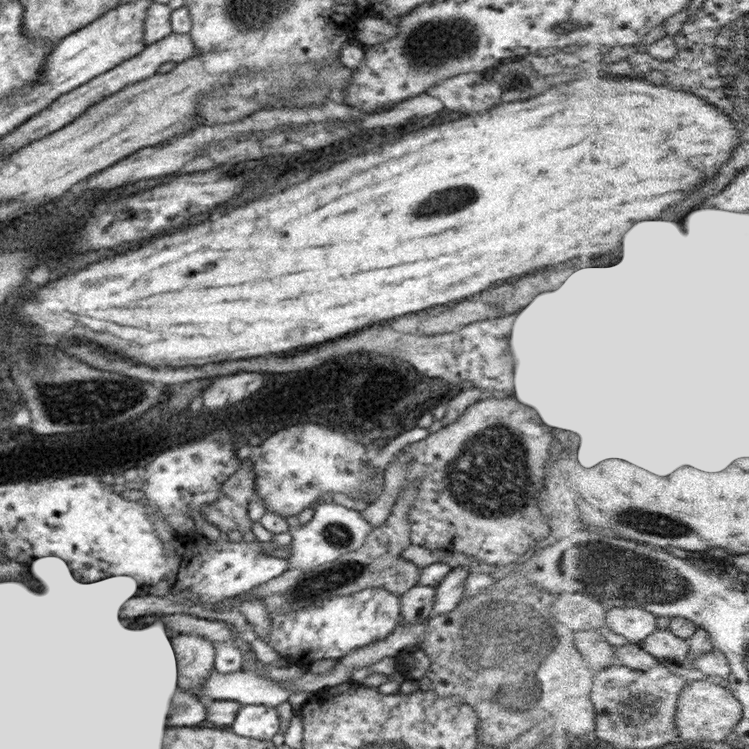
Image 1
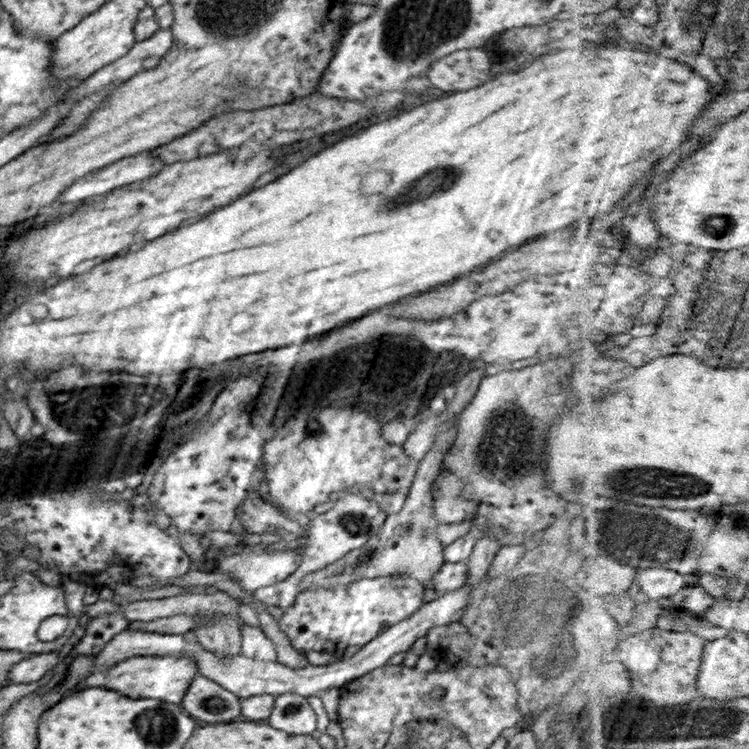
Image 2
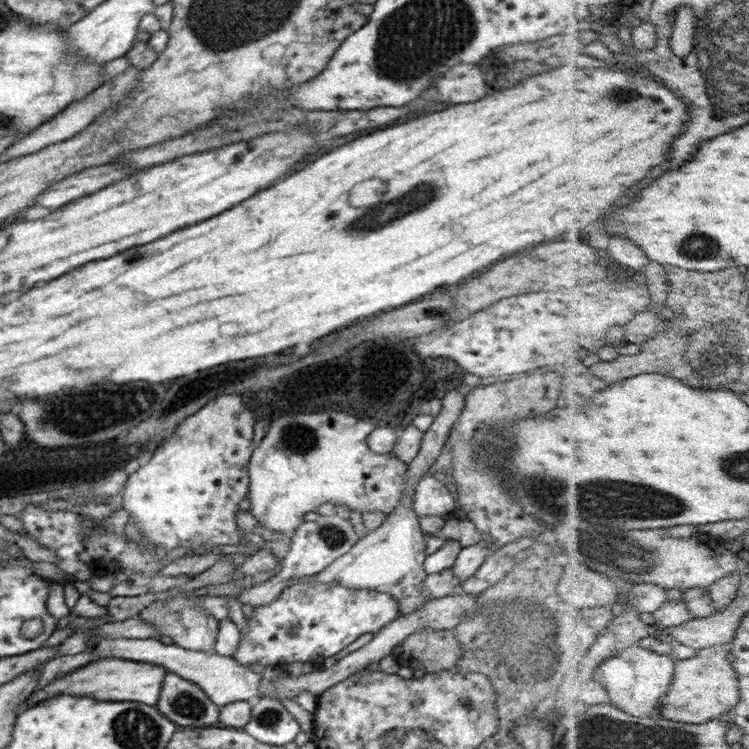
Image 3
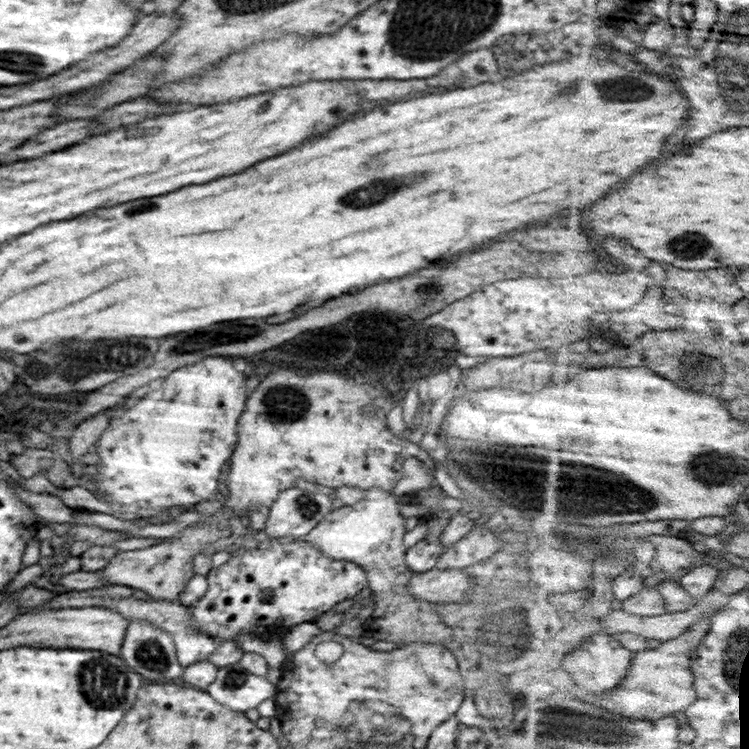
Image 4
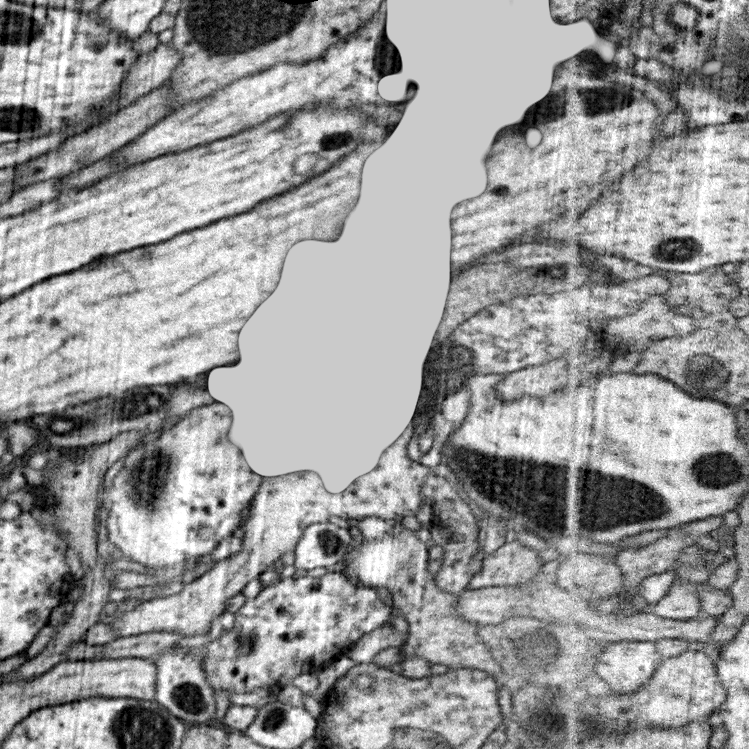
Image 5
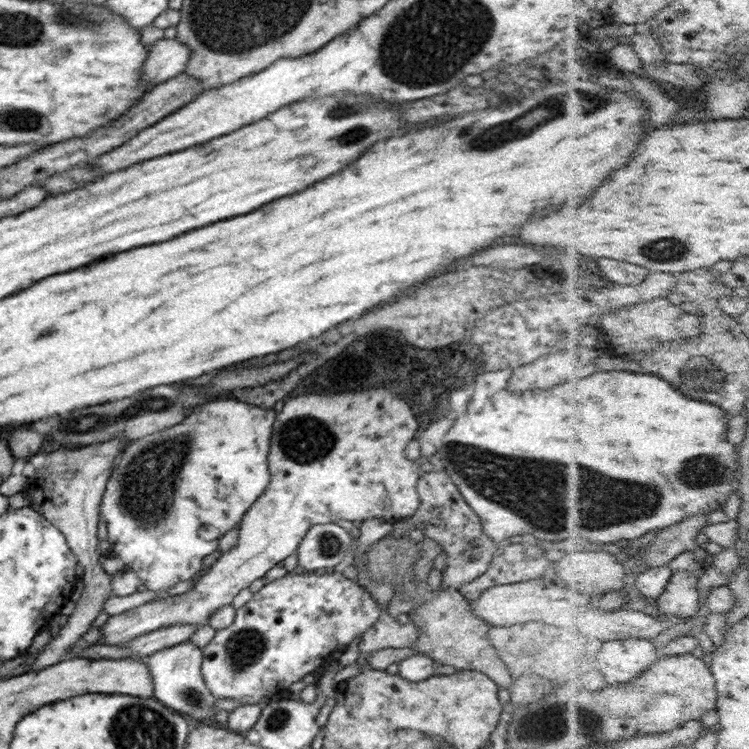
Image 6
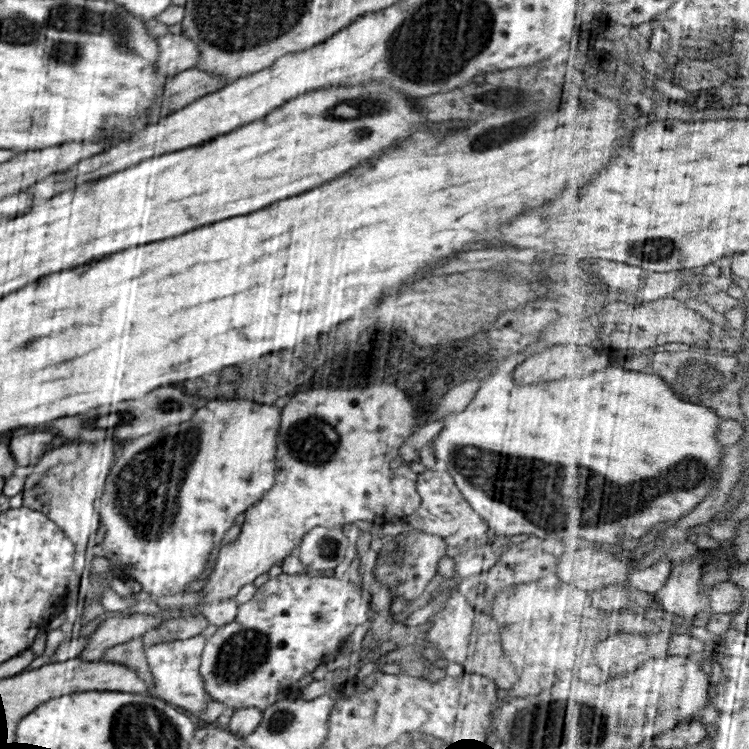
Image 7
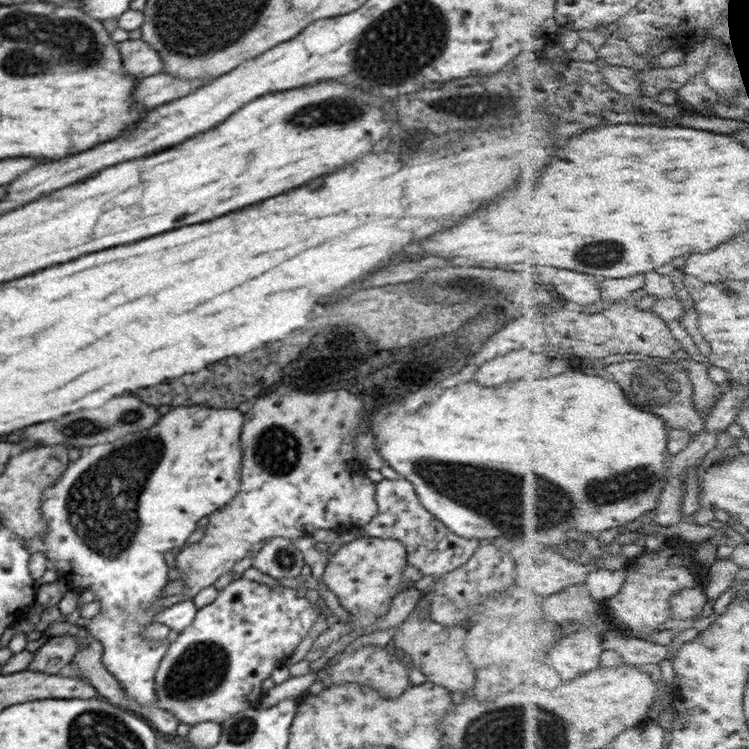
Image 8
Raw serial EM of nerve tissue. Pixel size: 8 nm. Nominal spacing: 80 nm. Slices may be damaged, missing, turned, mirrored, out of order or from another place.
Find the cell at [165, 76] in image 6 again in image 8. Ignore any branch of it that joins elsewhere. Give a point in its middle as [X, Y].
[140, 60]

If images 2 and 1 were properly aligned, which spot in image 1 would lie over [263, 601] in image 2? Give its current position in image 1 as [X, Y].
[236, 608]

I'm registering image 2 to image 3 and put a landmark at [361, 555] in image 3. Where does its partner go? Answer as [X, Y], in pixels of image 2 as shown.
[380, 545]

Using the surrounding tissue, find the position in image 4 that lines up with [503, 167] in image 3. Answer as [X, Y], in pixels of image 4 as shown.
[510, 149]

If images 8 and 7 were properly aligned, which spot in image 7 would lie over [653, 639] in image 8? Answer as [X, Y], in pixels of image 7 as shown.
[696, 633]

